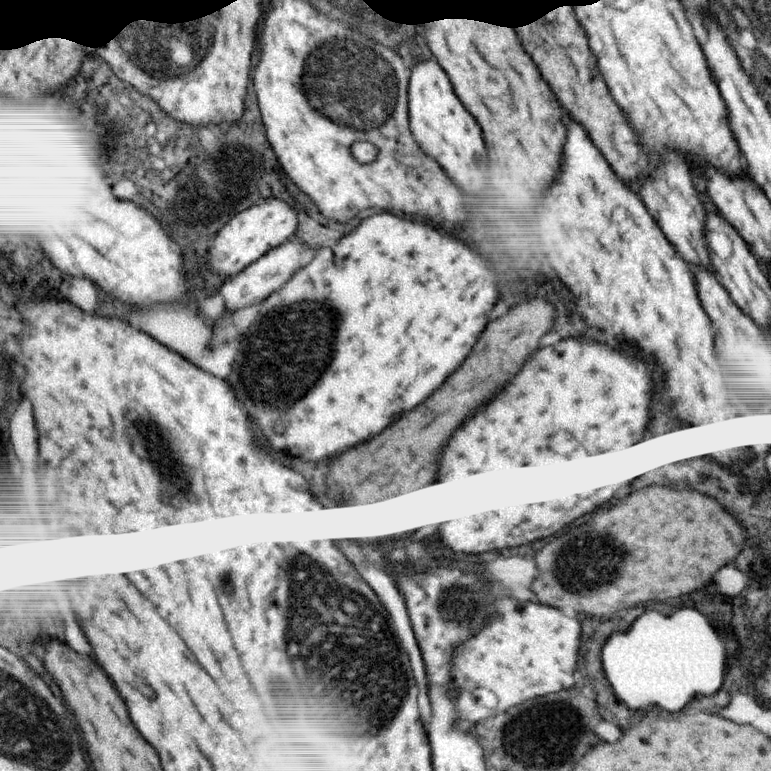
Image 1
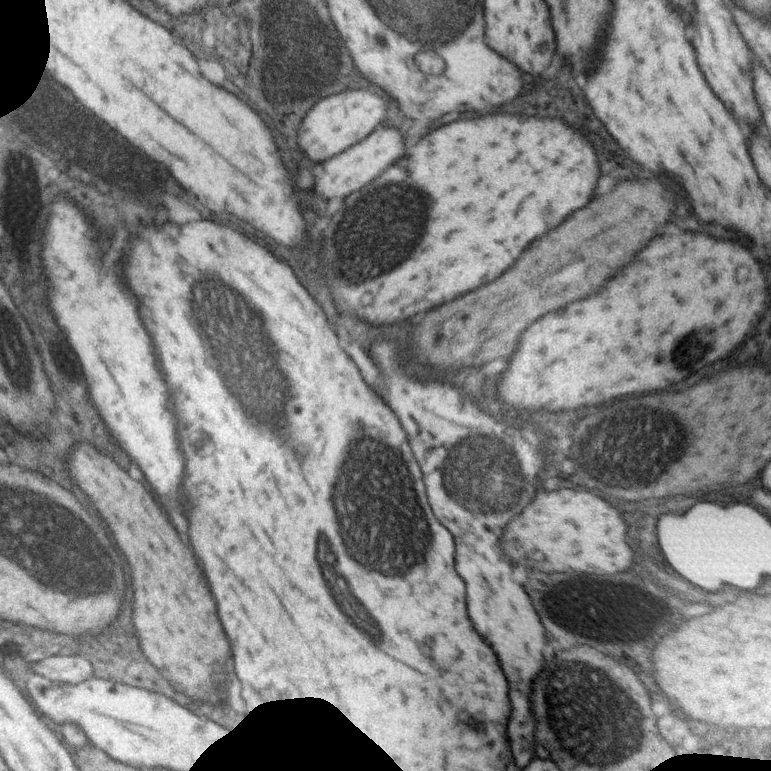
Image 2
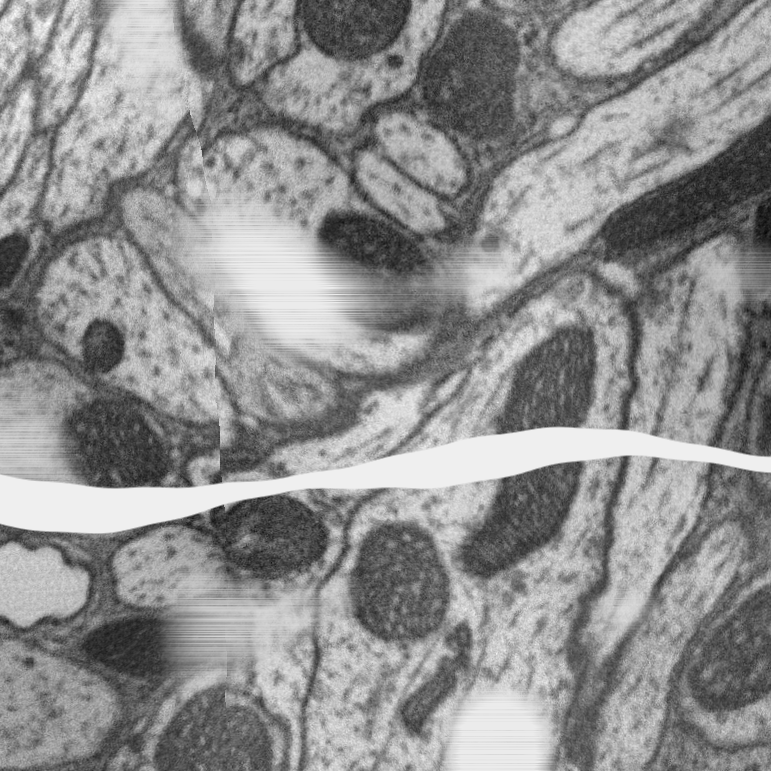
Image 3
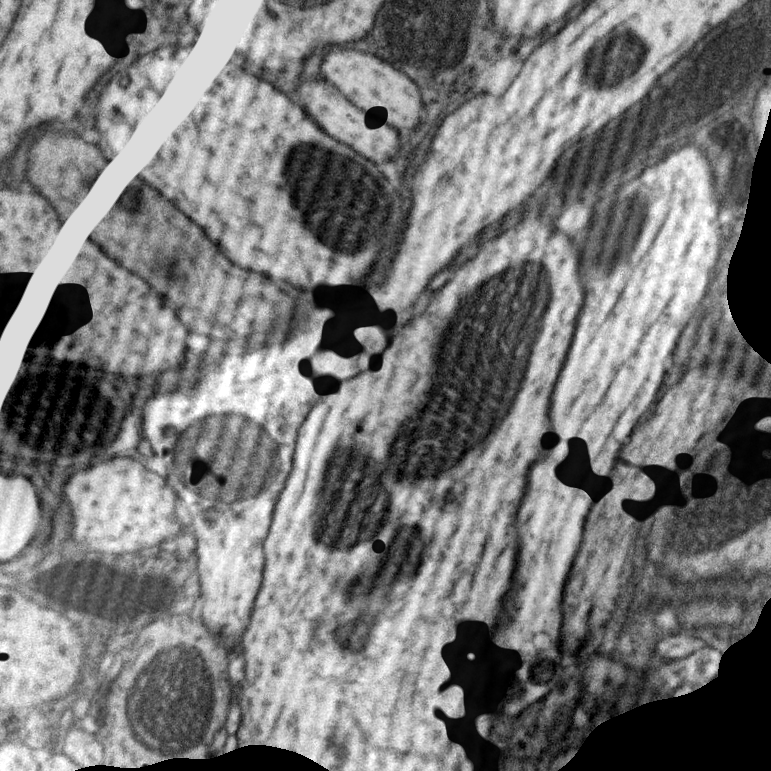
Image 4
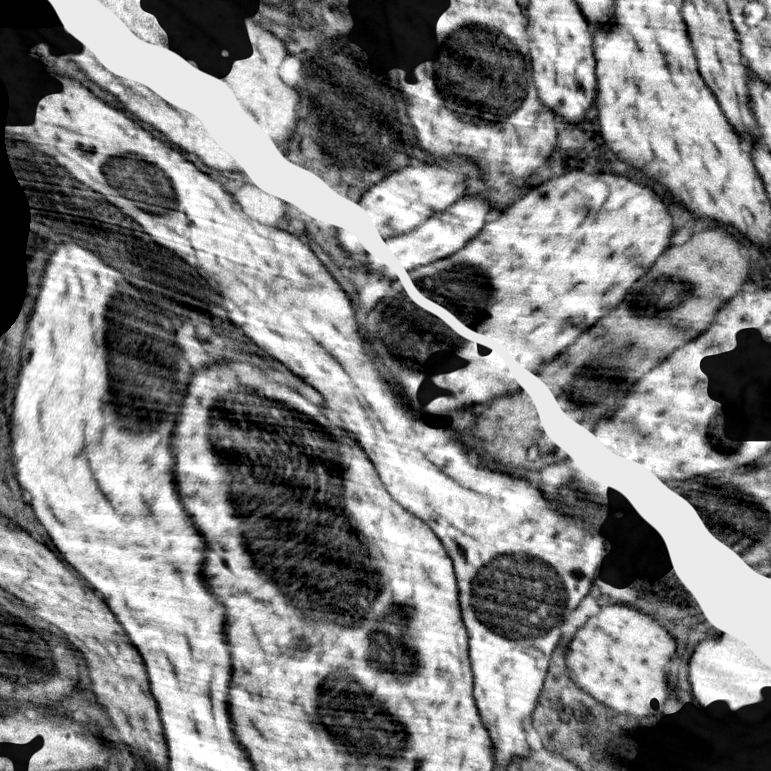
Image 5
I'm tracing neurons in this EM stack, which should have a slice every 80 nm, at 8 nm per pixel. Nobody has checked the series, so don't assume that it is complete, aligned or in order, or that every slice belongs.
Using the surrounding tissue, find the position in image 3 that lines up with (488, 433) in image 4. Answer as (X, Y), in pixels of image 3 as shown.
(541, 548)

